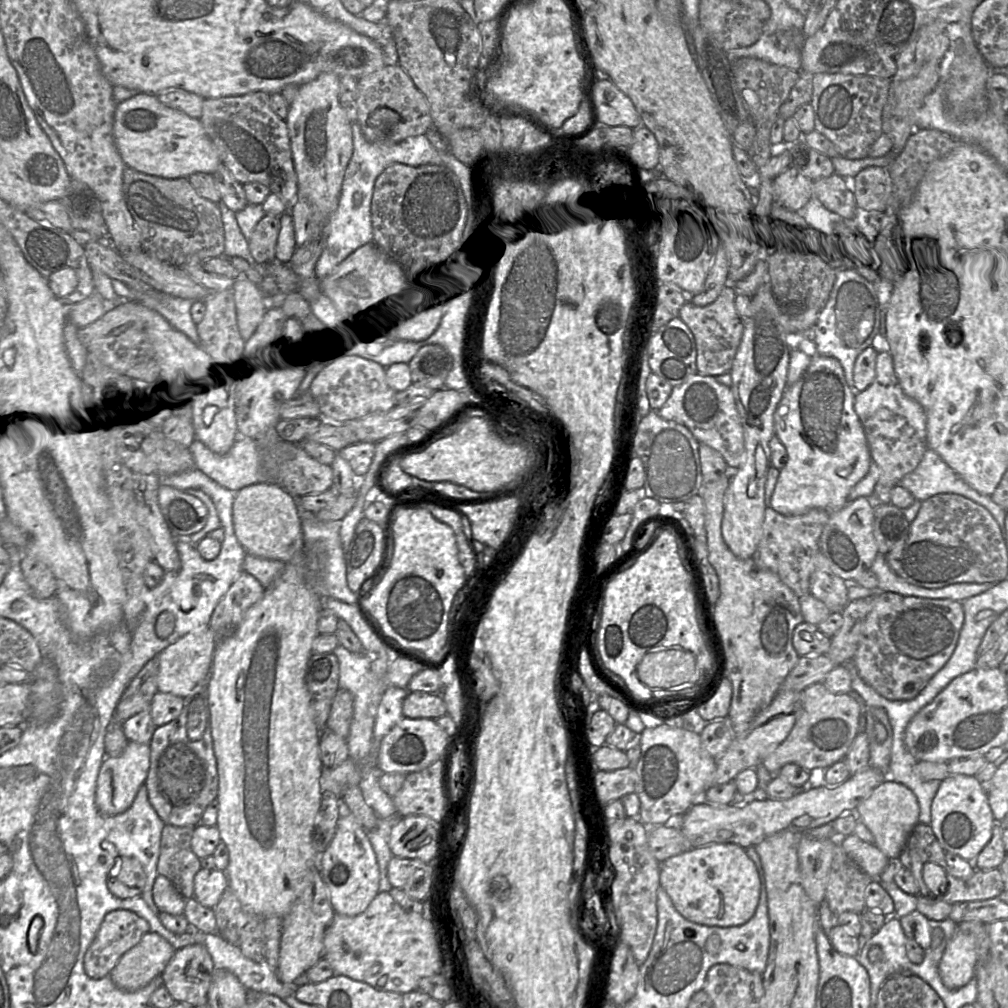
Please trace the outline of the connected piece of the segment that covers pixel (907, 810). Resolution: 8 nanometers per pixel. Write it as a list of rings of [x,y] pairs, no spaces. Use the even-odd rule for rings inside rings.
[[[885,779],[857,806],[857,815],[871,831],[876,847],[889,859],[898,858],[914,827],[919,823],[917,797],[902,783]]]

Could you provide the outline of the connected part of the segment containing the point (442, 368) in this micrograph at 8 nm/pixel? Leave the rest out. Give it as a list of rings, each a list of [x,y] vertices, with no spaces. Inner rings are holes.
[[[437,344],[421,347],[408,363],[411,372],[411,382],[423,384],[433,391],[444,387],[446,377],[452,368],[452,357],[446,349]]]

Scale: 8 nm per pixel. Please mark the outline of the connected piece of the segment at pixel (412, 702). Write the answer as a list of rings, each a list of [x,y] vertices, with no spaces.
[[[408,692],[403,701],[403,716],[411,719],[438,719],[447,714],[446,704],[440,693]]]

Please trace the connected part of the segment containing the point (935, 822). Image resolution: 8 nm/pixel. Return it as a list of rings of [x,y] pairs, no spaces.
[[[949,775],[940,783],[931,805],[930,826],[945,852],[966,860],[977,857],[991,840],[995,823],[988,793],[976,776]]]

